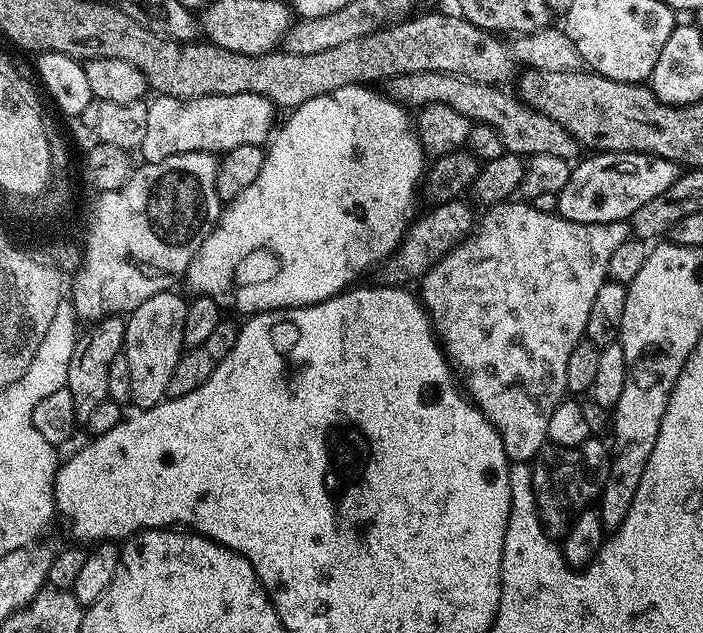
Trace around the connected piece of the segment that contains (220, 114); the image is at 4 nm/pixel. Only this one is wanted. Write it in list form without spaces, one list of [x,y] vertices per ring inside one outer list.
[[[239,92],[221,96],[192,94],[187,98],[180,96],[160,96],[148,104],[146,138],[142,145],[145,161],[159,162],[167,156],[179,156],[182,152],[223,154],[234,146],[263,145],[277,123],[277,105],[258,92]]]

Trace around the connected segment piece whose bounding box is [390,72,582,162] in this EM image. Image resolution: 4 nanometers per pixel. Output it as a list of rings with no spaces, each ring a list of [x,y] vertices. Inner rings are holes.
[[[406,72],[401,76],[391,77],[390,84],[392,84],[391,95],[405,105],[448,104],[454,111],[473,121],[494,126],[504,137],[507,151],[523,158],[531,158],[538,152],[546,152],[558,154],[563,160],[572,162],[581,155],[582,145],[572,133],[546,114],[528,107],[523,99],[503,92],[500,89],[503,87],[495,83],[473,80],[470,76],[454,72]]]

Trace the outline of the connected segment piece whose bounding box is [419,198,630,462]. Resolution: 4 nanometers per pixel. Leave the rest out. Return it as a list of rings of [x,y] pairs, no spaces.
[[[508,198],[503,202],[493,203],[487,209],[489,212],[485,214],[484,221],[481,224],[479,221],[474,234],[465,236],[429,272],[425,272],[419,281],[419,284],[421,283],[420,288],[424,291],[422,303],[433,317],[438,318],[434,324],[434,331],[442,341],[442,346],[449,361],[454,365],[455,371],[462,377],[463,387],[466,389],[472,403],[495,426],[497,434],[502,438],[502,446],[506,450],[509,461],[512,462],[532,462],[541,455],[542,449],[548,440],[550,414],[554,414],[554,410],[558,407],[560,401],[565,399],[568,392],[566,365],[570,362],[570,354],[574,351],[574,346],[578,346],[578,342],[585,339],[588,330],[588,319],[590,318],[590,306],[594,306],[594,298],[597,296],[598,290],[604,285],[605,280],[609,279],[610,254],[614,254],[614,250],[618,250],[618,246],[622,246],[622,242],[629,239],[630,236],[628,220],[583,224],[580,221],[568,220],[552,210],[551,212],[543,212],[542,209],[535,208],[532,205],[535,203],[524,203],[528,204],[519,204],[516,198]]]

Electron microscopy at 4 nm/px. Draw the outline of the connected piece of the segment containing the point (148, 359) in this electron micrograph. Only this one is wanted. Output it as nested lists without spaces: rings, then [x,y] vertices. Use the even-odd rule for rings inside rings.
[[[156,292],[145,295],[140,305],[126,320],[122,353],[129,359],[131,403],[137,409],[153,408],[168,396],[174,366],[178,366],[184,346],[184,327],[189,301],[176,292]]]

